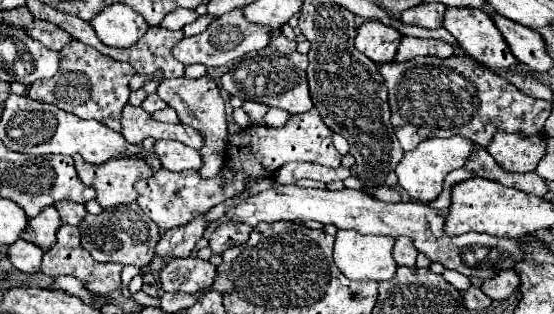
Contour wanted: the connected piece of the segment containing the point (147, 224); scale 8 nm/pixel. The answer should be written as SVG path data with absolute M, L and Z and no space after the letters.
M136 202L102 210L102 214L98 216L86 214L78 230L80 230L82 248L88 250L94 260L116 262L122 266L132 264L138 268L144 268L150 264L150 260L154 258L154 246L160 240L158 226L142 212L142 208L138 208Z

